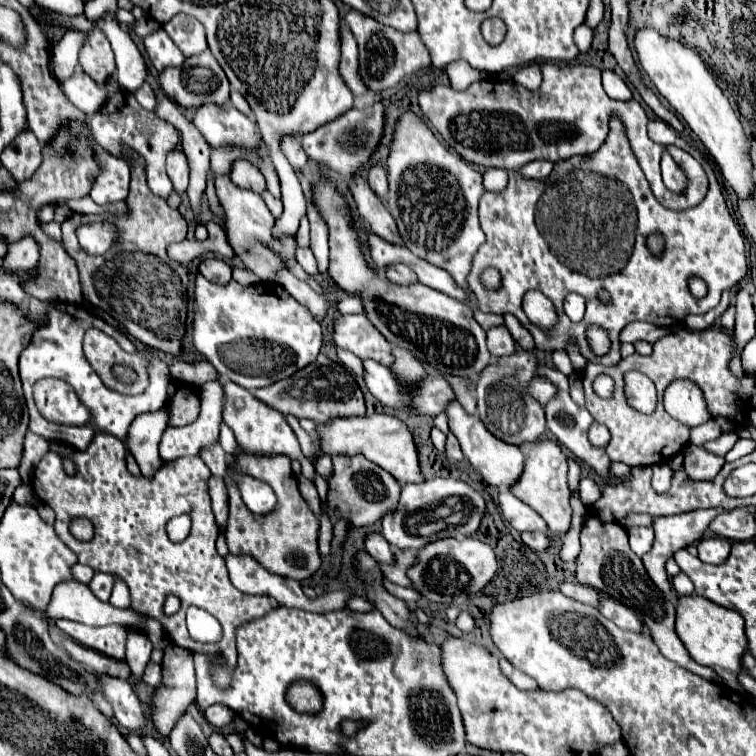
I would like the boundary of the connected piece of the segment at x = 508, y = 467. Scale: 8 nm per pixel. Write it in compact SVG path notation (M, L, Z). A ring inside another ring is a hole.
M452 401L448 405L446 415L450 419L450 431L458 437L466 459L482 475L486 485L490 485L490 487L512 487L520 479L520 473L524 471L524 455L522 455L520 447L508 445L508 443L496 439L488 429L484 429L482 421L476 415L468 415L458 401Z

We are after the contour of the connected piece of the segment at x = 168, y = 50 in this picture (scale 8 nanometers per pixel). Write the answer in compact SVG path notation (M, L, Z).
M160 27L158 31L144 37L144 47L148 53L148 59L156 67L156 71L162 71L164 67L174 67L184 61L184 55L180 49L172 43L168 33Z

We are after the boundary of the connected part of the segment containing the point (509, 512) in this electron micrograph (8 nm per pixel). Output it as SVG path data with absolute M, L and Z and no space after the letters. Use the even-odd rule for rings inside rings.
M500 489L498 493L498 507L502 511L502 517L516 529L516 531L542 531L542 533L550 533L548 525L542 521L542 517L530 509L528 505L524 505L520 499L516 499L508 489Z

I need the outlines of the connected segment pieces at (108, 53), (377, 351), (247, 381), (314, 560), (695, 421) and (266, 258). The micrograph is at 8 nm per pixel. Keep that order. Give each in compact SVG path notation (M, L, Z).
M100 29L86 31L86 41L84 41L82 49L80 49L78 65L96 83L104 83L108 79L108 75L112 75L116 71L110 41Z
M342 315L334 321L334 343L360 359L374 359L380 365L392 363L390 343L368 323L364 315Z
M198 273L194 305L194 345L214 365L224 383L232 381L254 391L304 369L320 353L320 323L282 285L262 281L244 287L230 281L222 287Z
M238 453L234 465L238 465L240 471L266 481L272 489L276 489L278 497L278 507L270 515L254 515L250 513L240 495L238 489L232 485L230 479L226 479L228 493L230 493L230 519L226 525L226 543L228 551L232 555L244 555L248 553L250 557L256 557L264 569L270 569L270 573L276 573L280 577L292 577L296 581L304 581L312 577L322 559L318 553L318 529L320 529L320 519L312 513L308 503L298 491L298 481L296 475L290 469L290 459L288 457L258 457L258 455L246 455Z
M674 381L664 393L666 411L688 427L702 425L710 419L702 391L692 381Z
M228 175L216 177L214 185L216 185L216 195L218 195L218 199L220 199L220 205L224 207L224 213L226 213L226 235L228 235L230 245L234 247L236 255L244 261L244 265L246 265L250 271L254 271L260 279L270 279L278 269L284 269L284 265L282 265L280 259L276 259L276 257L272 257L268 251L264 251L264 249L266 249L264 243L268 243L270 249L276 249L276 251L280 251L280 253L286 255L286 257L294 257L296 239L294 239L294 237L286 237L286 239L282 239L282 241L276 241L276 239L272 237L274 217L272 217L272 213L268 211L264 199L262 199L258 193L234 185Z

